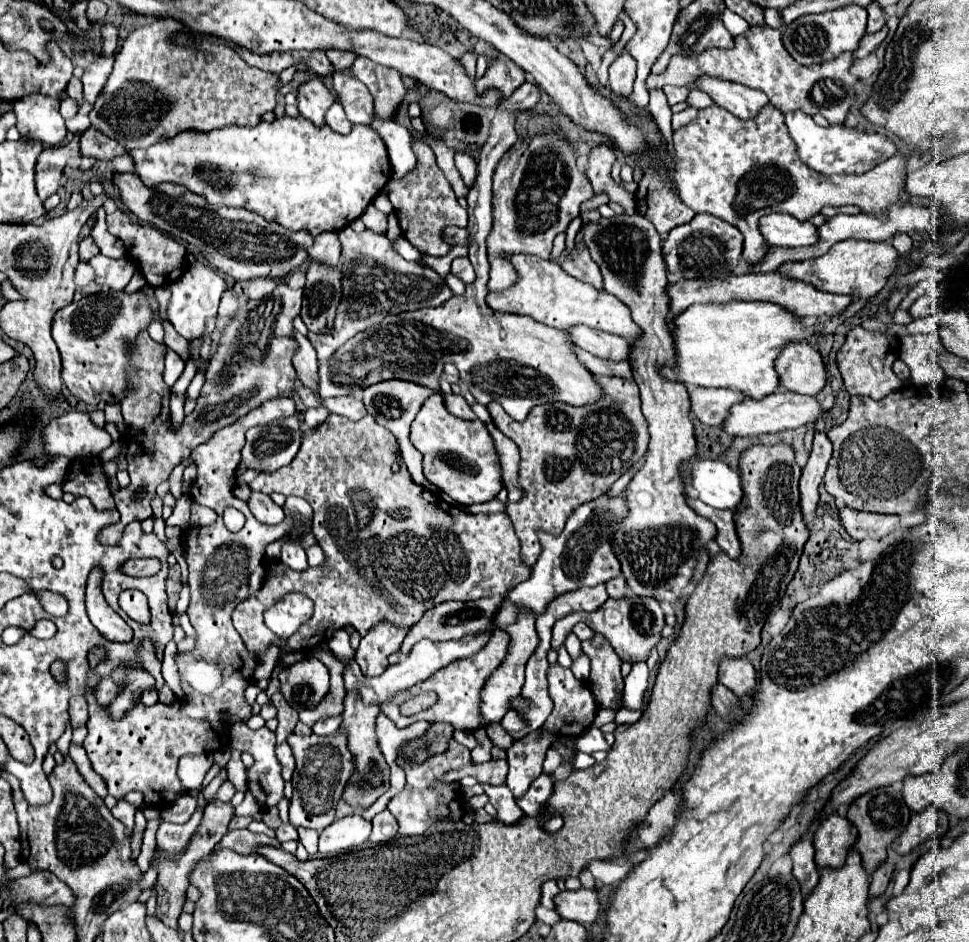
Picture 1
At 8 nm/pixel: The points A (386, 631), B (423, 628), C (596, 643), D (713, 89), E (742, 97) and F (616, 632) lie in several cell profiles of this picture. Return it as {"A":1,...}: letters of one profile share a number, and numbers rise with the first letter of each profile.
{"A":1,"B":2,"C":3,"D":4,"E":4,"F":5}

